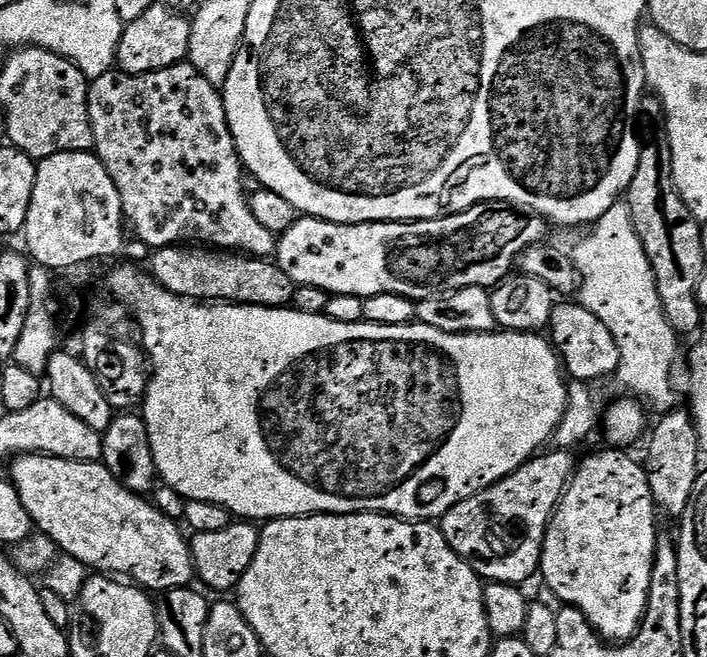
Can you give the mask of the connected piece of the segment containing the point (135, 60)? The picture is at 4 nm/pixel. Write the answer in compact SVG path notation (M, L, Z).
M158 2L142 14L142 18L134 18L134 22L125 24L120 45L116 51L116 64L119 71L128 72L131 76L166 70L175 64L187 61L190 50L190 34L192 26L187 15L181 14L167 3Z

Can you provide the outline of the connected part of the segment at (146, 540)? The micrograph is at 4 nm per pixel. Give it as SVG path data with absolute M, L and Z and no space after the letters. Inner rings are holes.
M25 454L15 457L11 464L10 479L18 490L18 498L22 498L22 506L26 506L26 514L30 514L33 525L49 536L63 555L78 558L89 570L127 578L133 585L156 594L172 588L187 588L193 583L190 540L181 525L159 512L151 499L122 486L103 462Z

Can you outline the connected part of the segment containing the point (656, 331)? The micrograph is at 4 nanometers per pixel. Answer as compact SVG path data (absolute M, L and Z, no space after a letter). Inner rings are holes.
M617 202L614 206L610 206L610 210L606 210L606 214L602 214L602 218L596 221L594 227L591 229L592 236L588 236L584 240L584 252L575 253L574 259L576 261L576 269L580 275L580 287L578 289L578 302L590 313L596 314L598 318L606 324L610 334L614 336L614 342L617 343L617 348L620 351L620 366L618 371L618 379L620 384L625 388L625 393L631 394L633 397L639 398L645 405L660 408L659 410L668 410L673 407L672 404L672 363L676 360L676 340L678 341L678 334L670 326L670 322L666 318L666 314L662 310L662 302L658 298L658 290L656 289L656 279L651 270L646 270L646 257L644 254L644 247L642 242L635 238L624 240L624 228L626 232L626 208L623 203Z

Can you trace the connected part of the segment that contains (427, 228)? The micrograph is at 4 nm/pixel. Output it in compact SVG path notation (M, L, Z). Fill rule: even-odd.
M491 203L475 204L473 208L468 208L465 212L459 212L453 216L439 216L433 220L383 220L373 224L335 224L329 220L317 220L315 216L304 216L297 218L294 226L290 226L290 230L279 233L274 262L284 271L286 278L290 278L293 285L296 286L318 286L318 290L334 296L350 294L351 296L367 298L378 294L398 294L405 296L407 300L419 302L441 293L462 290L464 287L482 287L487 290L495 288L497 284L501 284L502 281L513 275L514 265L517 263L518 257L531 244L541 243L545 239L544 228L546 229L545 221L539 216L521 214L511 207L493 206Z

